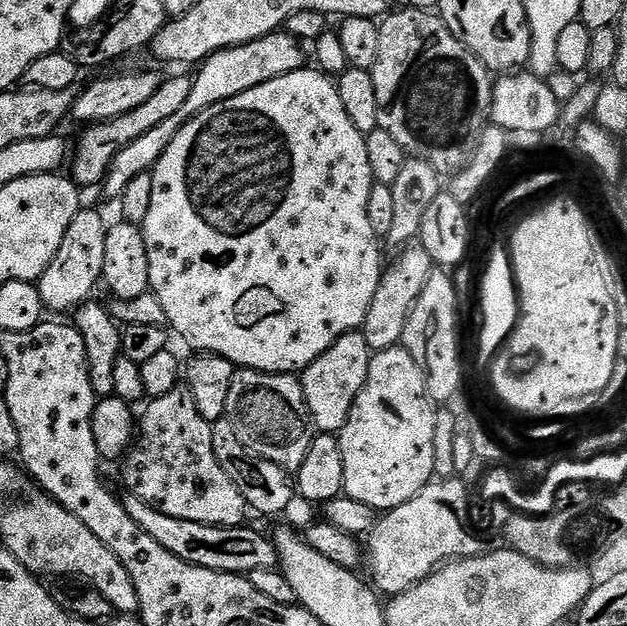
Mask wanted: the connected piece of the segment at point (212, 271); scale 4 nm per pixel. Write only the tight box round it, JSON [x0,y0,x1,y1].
[140,69,383,375]

